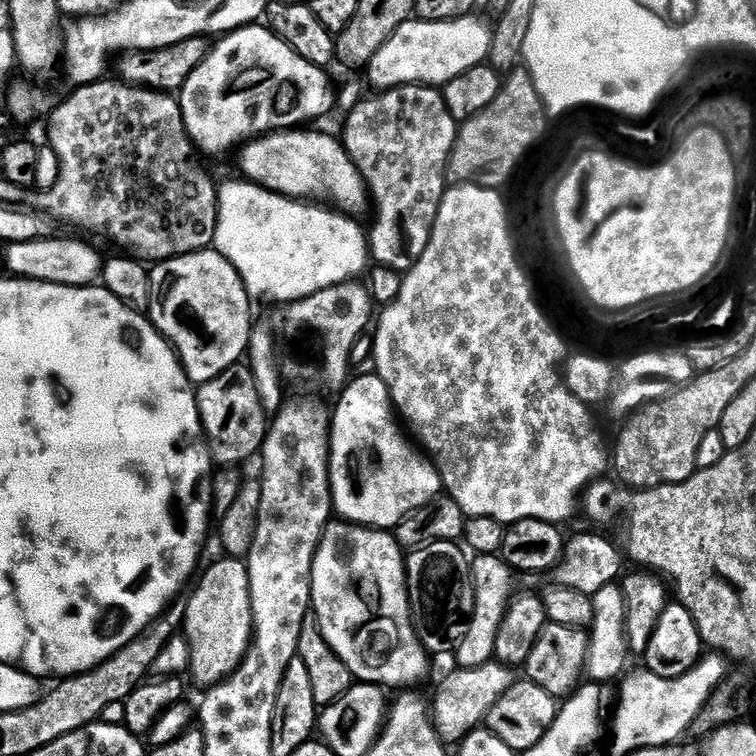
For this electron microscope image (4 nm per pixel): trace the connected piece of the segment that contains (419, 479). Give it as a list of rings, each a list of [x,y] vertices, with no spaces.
[[[380,376],[349,379],[337,400],[328,437],[328,481],[335,515],[366,528],[395,529],[406,514],[441,495],[438,470],[427,455],[417,451],[398,423],[390,390]]]

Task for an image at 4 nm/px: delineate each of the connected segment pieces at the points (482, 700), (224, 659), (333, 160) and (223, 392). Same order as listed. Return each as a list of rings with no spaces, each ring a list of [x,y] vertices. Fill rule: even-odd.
[[[489,662],[477,668],[457,667],[436,688],[436,697],[430,700],[430,715],[436,733],[445,745],[456,746],[487,721],[494,702],[506,694],[514,683],[513,669],[507,664]]]
[[[223,558],[204,572],[200,585],[188,596],[182,635],[190,646],[190,676],[203,686],[227,680],[254,639],[248,566],[240,558]]]
[[[281,130],[249,139],[239,149],[243,179],[269,188],[279,196],[320,198],[316,196],[328,195],[333,200],[331,203],[345,214],[362,211],[368,200],[367,189],[360,172],[344,151],[343,143],[324,132],[304,131],[308,130]]]
[[[247,363],[222,370],[218,378],[210,378],[210,382],[199,385],[195,394],[202,435],[207,441],[208,454],[217,465],[243,466],[250,454],[263,449],[270,424],[259,400],[255,374]]]

